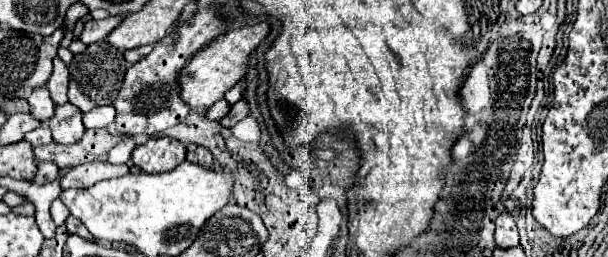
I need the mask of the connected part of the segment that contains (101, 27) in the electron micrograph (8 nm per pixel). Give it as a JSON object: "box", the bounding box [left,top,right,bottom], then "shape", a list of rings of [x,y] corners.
{"box":[80,16,122,46],"shape":[[[110,16],[108,20],[90,20],[84,24],[84,30],[80,34],[80,40],[88,46],[94,42],[100,42],[102,38],[106,38],[110,34],[110,30],[114,30],[118,24],[122,22],[122,18],[114,18]]]}

